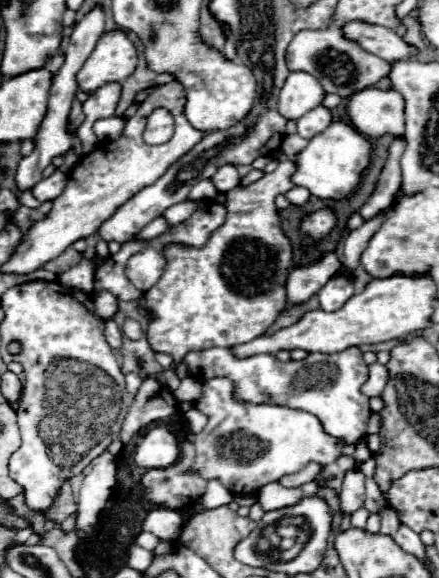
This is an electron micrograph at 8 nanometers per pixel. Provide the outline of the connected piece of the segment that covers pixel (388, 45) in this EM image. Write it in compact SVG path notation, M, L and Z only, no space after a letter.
M349 22L345 26L345 36L355 40L361 48L389 62L409 60L415 54L419 54L419 50L413 44L407 44L395 30L389 30L383 26L373 26L365 22Z

